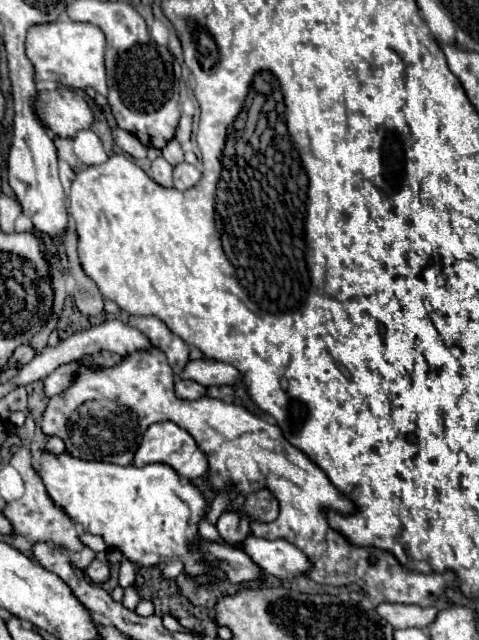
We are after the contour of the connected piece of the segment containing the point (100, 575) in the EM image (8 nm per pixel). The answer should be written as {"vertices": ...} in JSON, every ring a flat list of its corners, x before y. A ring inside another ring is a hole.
{"vertices":[[94,558,94,560,90,562,90,566,84,570,84,574,86,574,94,584,98,584,98,586,102,586,104,582,110,580,110,568,108,568,108,564,106,564,106,562,100,562,98,558]]}

